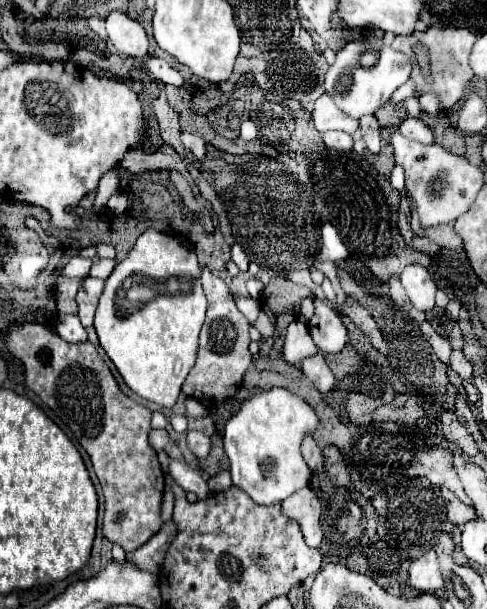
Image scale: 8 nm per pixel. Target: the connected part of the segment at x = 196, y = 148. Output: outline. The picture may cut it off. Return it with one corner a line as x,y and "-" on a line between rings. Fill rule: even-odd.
183,132
183,134
181,134
181,144
183,144
183,148
191,150
197,160
201,160
201,158
205,156
205,140
199,138
199,136
195,136
195,134
185,134
185,132

